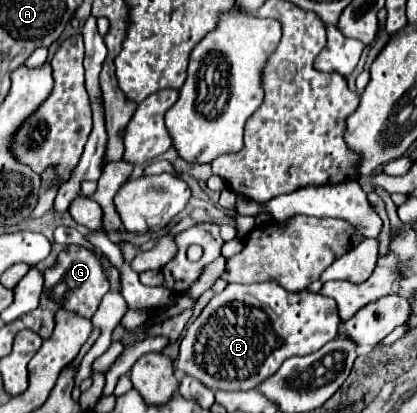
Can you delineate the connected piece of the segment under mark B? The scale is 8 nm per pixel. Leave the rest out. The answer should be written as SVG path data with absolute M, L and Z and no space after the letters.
M274 280L258 284L228 284L220 294L216 294L200 316L190 324L178 354L178 370L194 376L210 390L252 390L272 376L280 364L290 356L302 356L320 350L324 344L338 336L340 318L334 300L322 294L302 290L298 294L286 292Z

